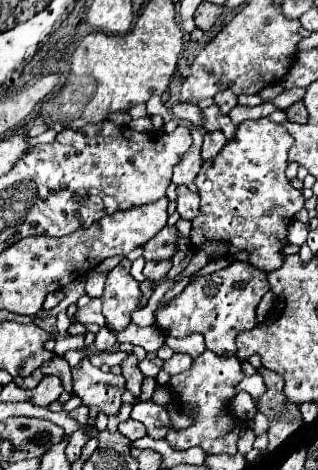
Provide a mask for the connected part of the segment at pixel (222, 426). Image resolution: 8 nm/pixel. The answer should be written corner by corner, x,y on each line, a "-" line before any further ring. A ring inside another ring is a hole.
210,351
196,357
188,371
174,375
170,379
172,391
178,397
184,413
194,419
194,425
178,433
168,433
168,443
174,445
174,449
190,449
198,445
206,453
236,453
236,439
246,429
246,423
236,415
230,415
230,401
234,397
234,387
242,381
242,377
244,373
236,357
218,357

